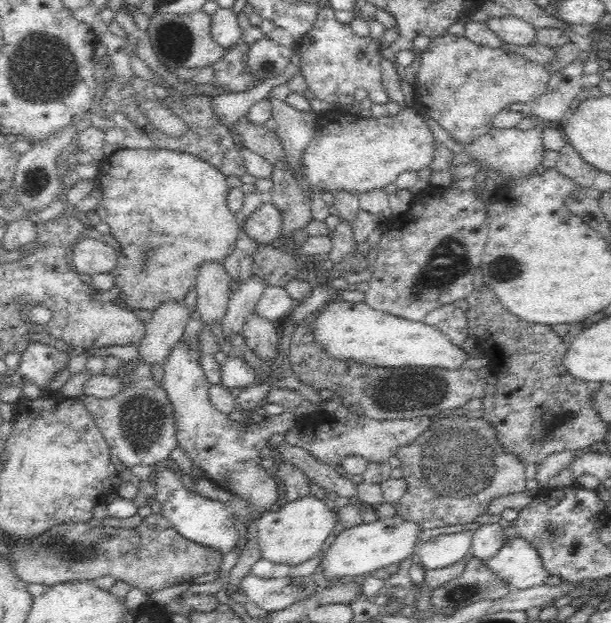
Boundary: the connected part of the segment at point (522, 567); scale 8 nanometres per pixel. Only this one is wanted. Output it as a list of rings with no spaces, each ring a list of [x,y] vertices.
[[[517,535],[508,539],[499,555],[486,563],[500,579],[519,590],[545,585],[551,576],[545,570],[537,548],[525,537]]]

